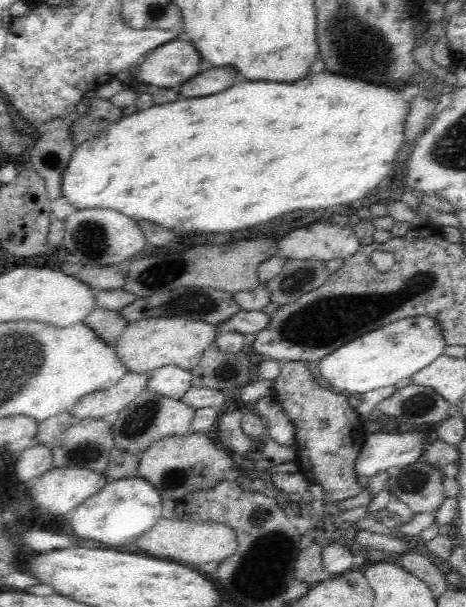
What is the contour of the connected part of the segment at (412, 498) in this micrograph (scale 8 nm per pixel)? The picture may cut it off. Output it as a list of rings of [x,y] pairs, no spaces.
[[[421,457],[414,464],[391,474],[388,478],[388,491],[395,499],[404,502],[415,513],[434,513],[446,496],[441,469],[429,464]]]

